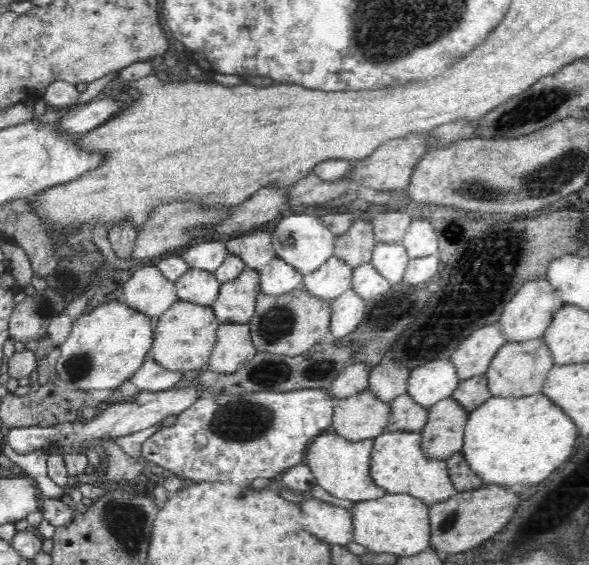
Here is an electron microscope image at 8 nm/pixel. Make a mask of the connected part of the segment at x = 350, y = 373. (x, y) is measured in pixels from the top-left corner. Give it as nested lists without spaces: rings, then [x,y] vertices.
[[[362,363],[347,366],[330,383],[329,395],[334,399],[343,399],[366,390],[369,386],[370,370],[371,368]]]

